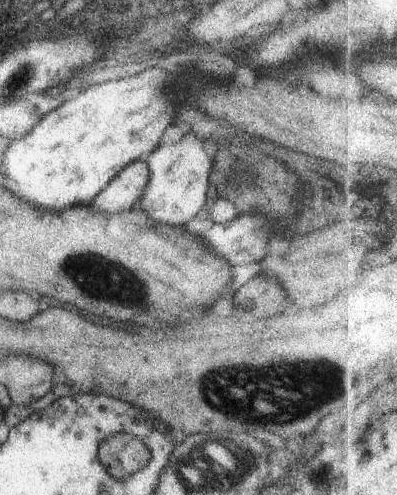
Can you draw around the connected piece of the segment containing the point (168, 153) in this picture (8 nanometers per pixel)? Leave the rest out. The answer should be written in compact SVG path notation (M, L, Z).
M193 131L178 142L158 146L148 155L149 181L137 207L161 223L180 226L190 222L206 206L207 192L213 182L216 158L210 157L207 142Z

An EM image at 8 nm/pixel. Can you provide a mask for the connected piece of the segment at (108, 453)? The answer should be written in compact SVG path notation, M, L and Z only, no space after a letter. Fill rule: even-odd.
M116 433L99 444L99 459L114 476L126 479L147 465L148 447L129 433Z

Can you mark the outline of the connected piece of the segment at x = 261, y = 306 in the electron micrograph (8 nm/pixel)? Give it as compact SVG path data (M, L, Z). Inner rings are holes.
M252 276L242 288L236 290L234 300L238 306L244 308L254 308L256 306L256 316L266 318L266 316L276 316L284 312L288 306L292 306L292 300L288 298L286 290L282 290L280 282L270 276Z

